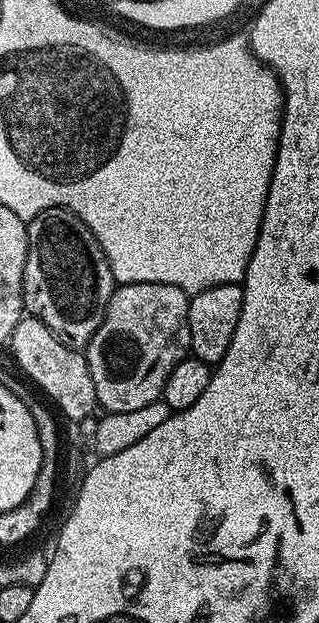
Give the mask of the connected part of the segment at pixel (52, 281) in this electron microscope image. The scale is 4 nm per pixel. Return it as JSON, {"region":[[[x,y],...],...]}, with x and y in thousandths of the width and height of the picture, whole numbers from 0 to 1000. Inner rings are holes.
{"region":[[[141,334],[113,350],[88,355],[82,374],[88,408],[69,448],[72,496],[125,517],[138,517],[138,523],[163,528],[188,543],[188,549],[201,549],[219,559],[266,560],[288,536],[301,536],[313,517],[326,517],[339,485],[364,461],[351,427],[339,427],[339,413],[326,408],[313,388],[301,388],[279,363],[210,334]]]}

